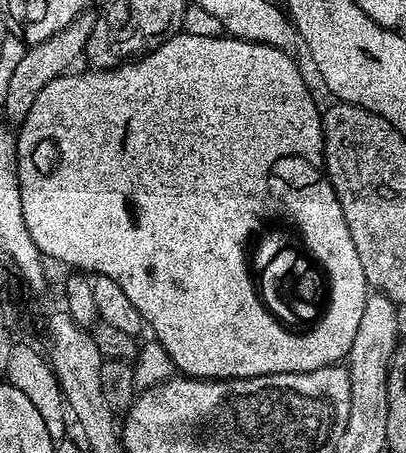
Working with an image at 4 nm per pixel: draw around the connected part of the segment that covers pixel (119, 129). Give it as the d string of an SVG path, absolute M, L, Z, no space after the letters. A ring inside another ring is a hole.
M177 33L172 39L168 39L160 47L156 47L151 53L133 61L127 61L125 65L119 65L116 69L99 69L97 71L85 71L86 73L74 73L67 71L61 77L52 79L40 95L36 95L36 103L32 103L32 111L22 121L17 130L18 139L18 174L20 175L20 207L24 207L24 227L28 227L28 235L32 235L32 243L42 252L43 258L54 261L63 261L71 265L71 270L81 271L86 275L97 275L116 279L116 283L128 295L129 301L140 311L143 322L151 329L153 340L158 341L168 351L175 370L187 377L201 377L204 381L224 381L232 377L259 377L260 375L272 375L273 373L311 373L317 369L323 369L329 365L337 365L347 356L352 347L352 339L356 339L356 327L360 327L360 315L364 313L364 303L368 296L368 286L364 267L360 267L360 259L356 256L356 246L352 244L352 235L348 231L348 223L344 223L344 211L340 207L340 199L336 199L336 191L332 183L324 179L326 160L324 159L324 135L322 134L323 110L318 109L302 73L298 70L295 58L264 43L245 41L239 37L223 35L209 37L208 35L188 35Z

